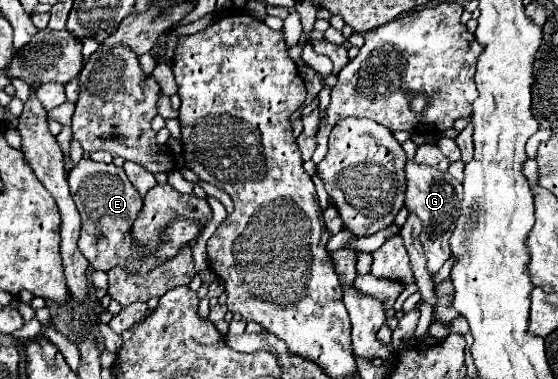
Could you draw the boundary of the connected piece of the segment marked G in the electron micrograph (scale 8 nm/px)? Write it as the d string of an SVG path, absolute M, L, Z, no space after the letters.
M406 162L404 174L406 174L406 210L422 220L420 242L428 260L428 268L432 274L436 274L442 268L442 264L450 258L448 238L452 236L456 220L460 216L462 184L454 180L448 172L440 172L434 166L426 166L426 164Z

